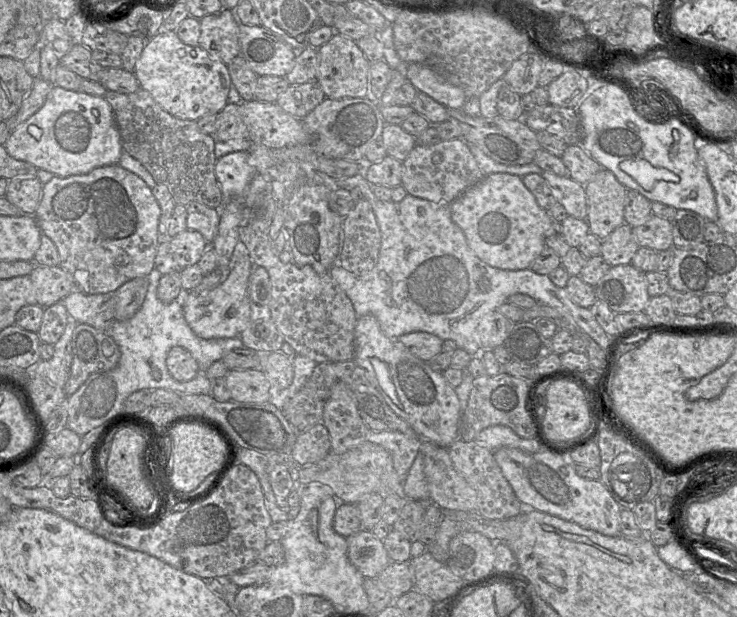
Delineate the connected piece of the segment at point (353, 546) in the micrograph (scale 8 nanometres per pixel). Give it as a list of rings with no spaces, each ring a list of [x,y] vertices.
[[[362,529],[347,538],[351,563],[365,578],[377,578],[391,562],[384,546],[371,530]]]

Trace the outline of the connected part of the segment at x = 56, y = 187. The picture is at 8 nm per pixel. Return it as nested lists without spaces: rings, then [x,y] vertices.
[[[115,164],[97,167],[87,174],[55,175],[43,185],[41,200],[33,216],[42,234],[55,244],[59,266],[71,275],[75,290],[85,294],[113,294],[124,283],[148,277],[155,269],[160,215],[160,206],[150,187],[136,174]]]

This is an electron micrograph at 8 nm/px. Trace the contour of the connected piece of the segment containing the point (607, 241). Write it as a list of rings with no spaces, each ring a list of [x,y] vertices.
[[[626,222],[601,241],[601,256],[611,267],[631,264],[631,260],[639,248],[633,235],[633,228]]]

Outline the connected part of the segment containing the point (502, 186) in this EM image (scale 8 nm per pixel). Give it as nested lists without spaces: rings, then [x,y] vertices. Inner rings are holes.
[[[493,173],[465,190],[450,203],[451,219],[464,232],[470,249],[486,264],[503,270],[530,268],[546,247],[546,231],[552,224],[549,212],[541,208],[533,194],[526,188],[522,177],[508,173]]]

